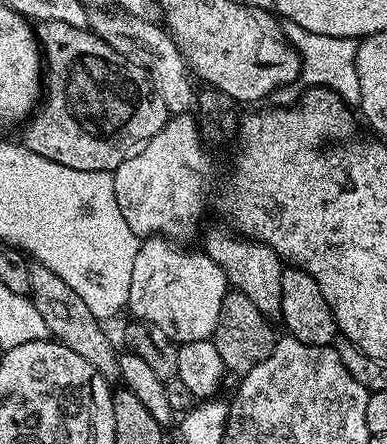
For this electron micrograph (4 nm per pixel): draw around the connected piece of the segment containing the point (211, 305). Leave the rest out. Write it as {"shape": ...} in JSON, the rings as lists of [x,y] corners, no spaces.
{"shape":[[[155,233],[139,242],[136,261],[132,265],[128,311],[134,314],[131,316],[135,320],[164,329],[175,344],[210,339],[216,321],[220,321],[220,305],[224,305],[228,290],[225,270],[204,250],[189,251],[166,237]]]}

